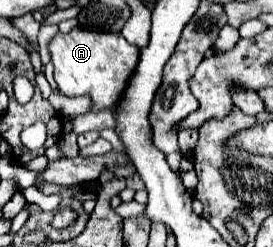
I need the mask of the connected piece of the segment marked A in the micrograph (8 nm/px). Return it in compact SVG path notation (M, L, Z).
M74 28L68 34L56 34L50 42L50 54L52 54L52 64L54 64L54 80L56 80L58 88L66 96L72 96L72 98L88 94L92 98L90 112L102 112L102 110L116 112L118 110L122 94L128 88L128 82L130 82L130 78L138 66L138 58L140 58L140 50L136 46L128 44L122 34L100 34L100 32L80 30L80 28Z

